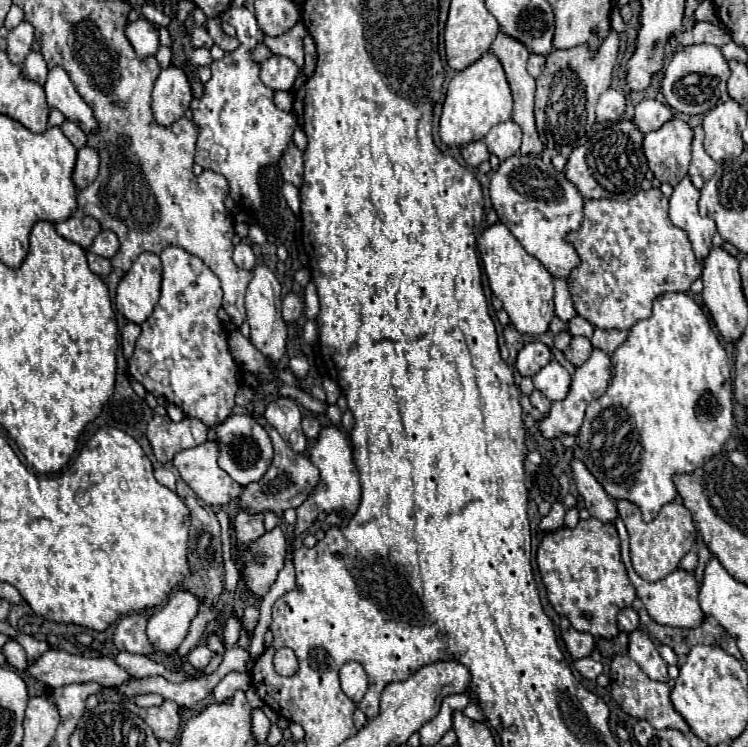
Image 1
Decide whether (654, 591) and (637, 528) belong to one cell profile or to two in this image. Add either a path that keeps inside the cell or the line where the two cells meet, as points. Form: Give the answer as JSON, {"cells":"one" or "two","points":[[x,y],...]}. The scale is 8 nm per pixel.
{"cells":"two","points":[[621,518],[630,535],[630,556],[636,574],[650,582],[657,582],[670,574]]}

